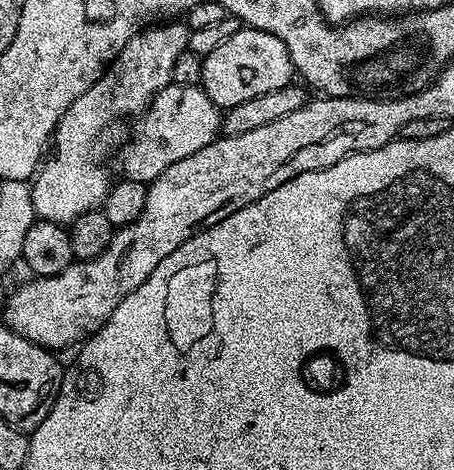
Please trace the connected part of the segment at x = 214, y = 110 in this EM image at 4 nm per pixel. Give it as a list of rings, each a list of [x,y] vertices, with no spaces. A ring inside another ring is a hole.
[[[201,85],[166,86],[150,101],[146,113],[141,115],[139,122],[142,123],[139,124],[138,131],[131,136],[130,143],[122,150],[121,177],[147,184],[155,182],[160,172],[164,172],[164,168],[172,168],[176,160],[184,160],[184,156],[192,156],[192,152],[200,152],[200,148],[208,148],[208,144],[215,142],[220,136],[223,117],[223,111],[204,93]]]

